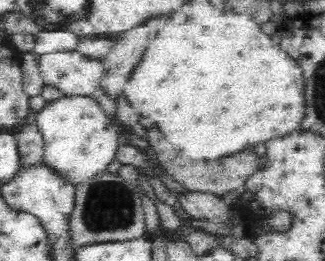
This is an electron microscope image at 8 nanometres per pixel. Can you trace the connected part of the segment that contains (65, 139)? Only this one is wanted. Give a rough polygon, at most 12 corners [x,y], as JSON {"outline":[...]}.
{"outline":[[89,96],[37,114],[42,163],[89,183],[116,160],[118,130]]}

